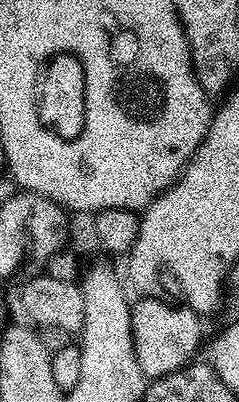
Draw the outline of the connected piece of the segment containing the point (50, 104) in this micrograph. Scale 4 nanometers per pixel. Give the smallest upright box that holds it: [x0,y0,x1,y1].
[29,47,87,142]

